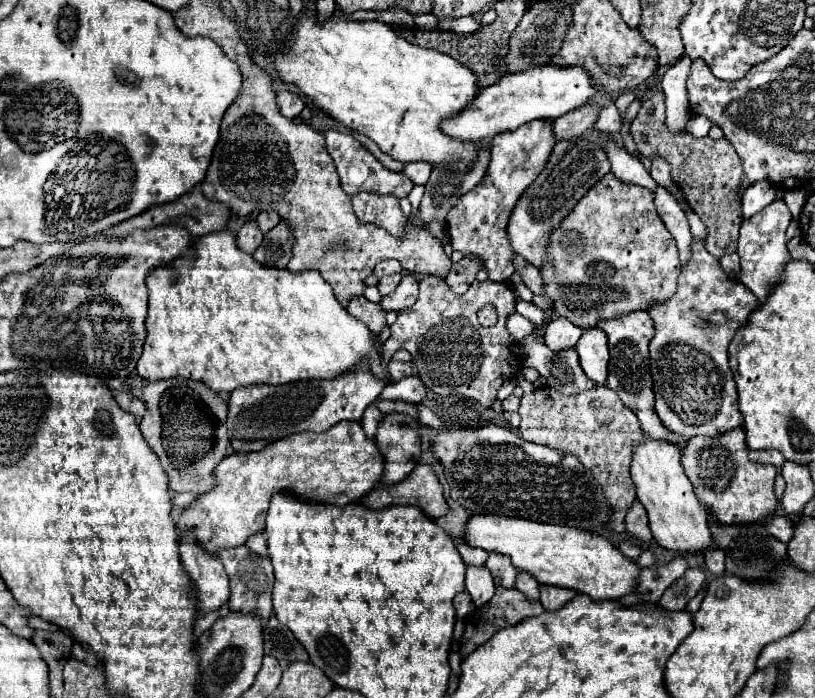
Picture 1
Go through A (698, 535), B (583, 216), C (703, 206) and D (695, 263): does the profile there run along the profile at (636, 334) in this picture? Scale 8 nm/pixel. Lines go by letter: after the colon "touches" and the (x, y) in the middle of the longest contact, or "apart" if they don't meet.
A: touches (662, 439)
B: touches (619, 316)
C: apart
D: touches (652, 381)

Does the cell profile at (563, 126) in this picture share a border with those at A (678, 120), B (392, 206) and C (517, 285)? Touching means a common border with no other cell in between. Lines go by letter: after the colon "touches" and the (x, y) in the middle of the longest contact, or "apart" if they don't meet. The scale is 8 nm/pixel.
A: apart
B: apart
C: apart

